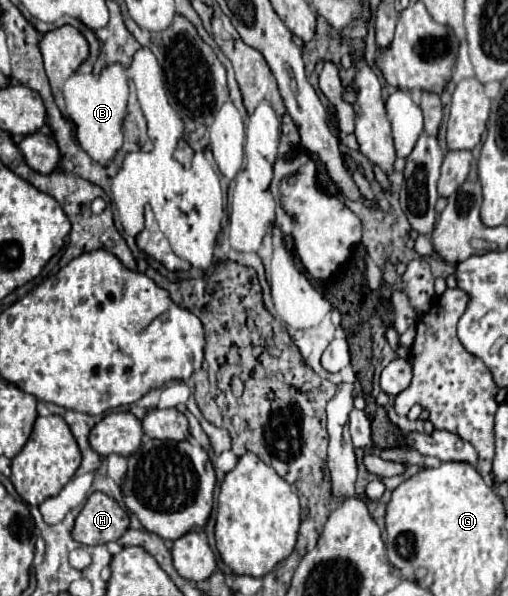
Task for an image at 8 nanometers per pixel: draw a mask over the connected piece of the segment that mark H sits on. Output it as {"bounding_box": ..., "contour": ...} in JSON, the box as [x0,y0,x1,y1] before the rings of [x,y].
{"bounding_box":[73,493,129,545],"contour":[[[91,493],[73,525],[73,539],[83,545],[117,541],[127,531],[129,515],[109,495]]]}

